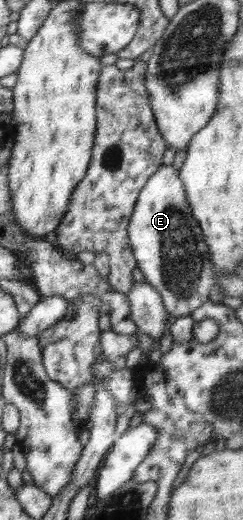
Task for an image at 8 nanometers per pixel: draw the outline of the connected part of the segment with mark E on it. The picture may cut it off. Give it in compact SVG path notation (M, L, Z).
M172 163L160 166L142 187L127 231L138 269L160 294L169 314L188 316L209 300L215 277L213 267L199 225L186 200L179 170Z

